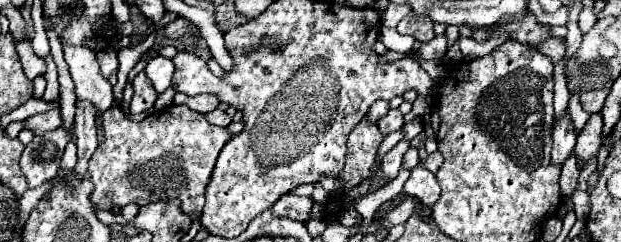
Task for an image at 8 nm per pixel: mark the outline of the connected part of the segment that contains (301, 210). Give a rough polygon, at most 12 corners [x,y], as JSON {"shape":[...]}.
{"shape":[[281,195],[273,203],[273,217],[305,223],[313,197]]}

